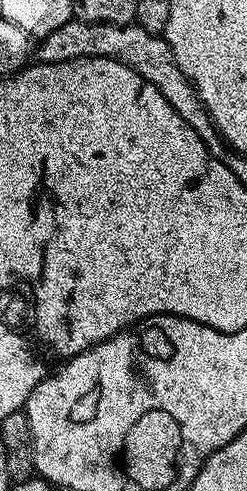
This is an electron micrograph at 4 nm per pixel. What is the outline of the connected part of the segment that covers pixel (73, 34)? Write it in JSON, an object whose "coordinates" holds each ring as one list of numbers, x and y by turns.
{"coordinates":[[72,17,61,29,53,29,45,38,38,40,37,59,40,63,60,63,70,59,85,57,109,57,129,65,145,81,149,81,159,90,161,97,181,113,181,117,205,141,216,138,217,131,211,121,207,106,199,100,195,87,181,73,181,65,177,65,177,57,173,57,173,49,162,34,149,33,138,23,86,23]]}

